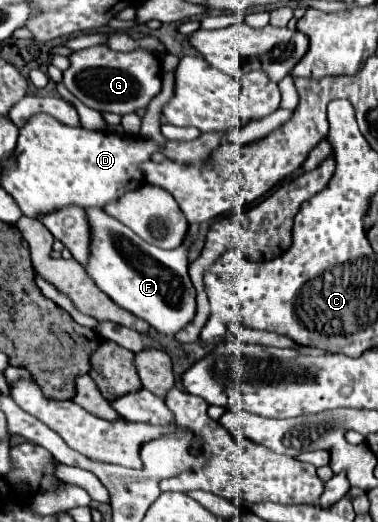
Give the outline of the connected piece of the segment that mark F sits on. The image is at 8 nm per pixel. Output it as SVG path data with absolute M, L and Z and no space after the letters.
M86 211L86 213L88 213L88 219L92 223L94 241L96 241L96 249L90 255L90 267L86 267L86 271L92 275L94 283L116 305L120 305L122 309L144 319L156 333L166 335L166 337L174 337L196 315L196 291L194 291L194 285L190 283L190 277L188 277L190 245L182 243L180 247L166 251L166 249L160 249L156 245L146 243L144 239L134 235L128 227L122 227L122 223L118 223L116 219L110 219L110 215L106 215L104 211Z

